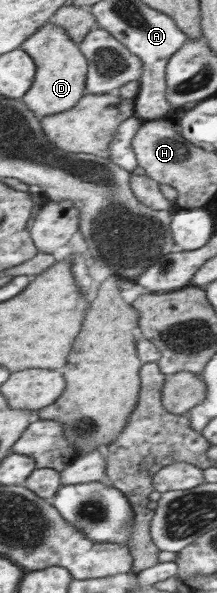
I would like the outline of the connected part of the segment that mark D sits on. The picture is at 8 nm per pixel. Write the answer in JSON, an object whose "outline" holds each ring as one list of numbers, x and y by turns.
{"outline":[[49,22,23,48,33,55,38,65,37,81,24,98,39,118,73,110,89,93,90,61,82,51,81,44,73,39,65,27]]}

